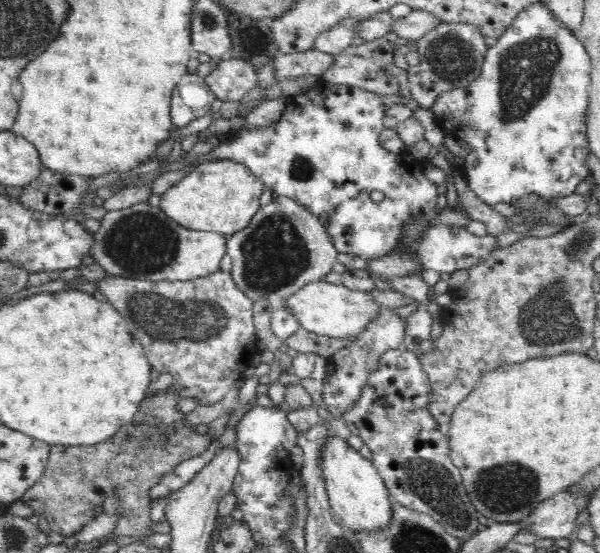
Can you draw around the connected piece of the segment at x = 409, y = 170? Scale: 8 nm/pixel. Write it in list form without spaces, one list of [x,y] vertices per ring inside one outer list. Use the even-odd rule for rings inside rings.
[[[398,68],[398,92],[388,96],[376,96],[372,92],[357,87],[332,86],[319,80],[319,83],[310,88],[306,93],[287,99],[285,109],[281,112],[280,118],[277,121],[273,121],[267,127],[241,127],[237,130],[230,130],[225,134],[226,140],[224,142],[220,142],[212,152],[200,154],[200,156],[192,158],[192,162],[188,166],[196,168],[196,166],[200,166],[202,163],[218,160],[228,160],[243,164],[257,179],[261,180],[266,190],[276,192],[276,194],[279,194],[278,196],[283,196],[285,199],[295,200],[300,206],[307,208],[314,216],[317,216],[317,219],[325,228],[325,234],[329,237],[329,241],[333,244],[334,248],[337,248],[338,252],[359,256],[366,261],[399,252],[399,254],[412,255],[412,259],[416,260],[416,263],[419,264],[419,268],[422,268],[422,270],[436,270],[436,272],[440,273],[447,272],[452,274],[455,270],[460,270],[461,268],[469,269],[472,265],[478,264],[480,261],[488,258],[488,255],[496,249],[496,236],[488,234],[483,237],[474,236],[465,227],[454,227],[436,219],[440,212],[436,208],[436,204],[438,204],[438,184],[432,182],[425,175],[424,163],[416,161],[412,156],[409,156],[406,150],[400,154],[389,152],[383,148],[383,144],[380,142],[380,133],[384,127],[384,109],[392,103],[413,104],[412,92],[410,91],[410,86],[408,86],[409,79],[406,78],[406,71]],[[409,227],[420,227],[420,236],[416,236],[416,239],[411,239],[411,236],[407,236],[407,229]]]

